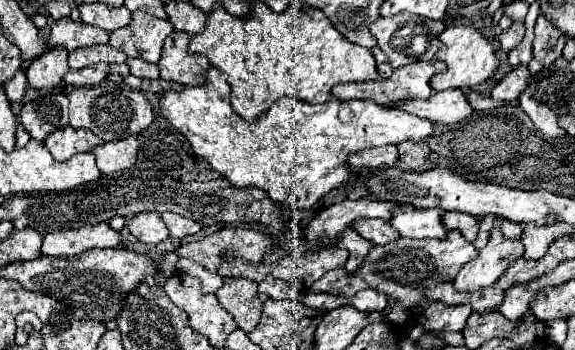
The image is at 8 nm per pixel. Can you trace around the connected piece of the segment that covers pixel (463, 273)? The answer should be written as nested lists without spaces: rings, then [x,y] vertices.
[[[500,218],[494,220],[494,226],[490,230],[490,240],[482,250],[478,250],[478,258],[462,266],[458,278],[454,280],[454,286],[458,290],[474,292],[492,286],[500,278],[500,274],[524,254],[522,242],[500,238],[500,230],[496,230],[498,224]]]

